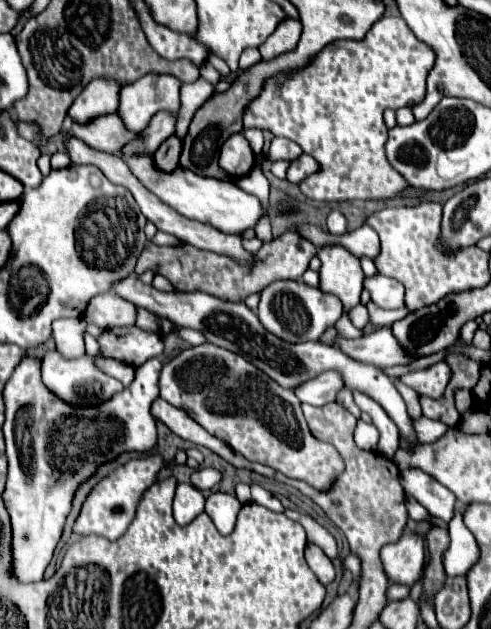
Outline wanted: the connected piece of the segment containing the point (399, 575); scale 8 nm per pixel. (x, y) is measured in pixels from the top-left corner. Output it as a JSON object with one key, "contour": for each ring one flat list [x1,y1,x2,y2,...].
{"contour":[[404,534,398,542,382,548,382,566,390,584,414,586,424,568,424,538]]}

